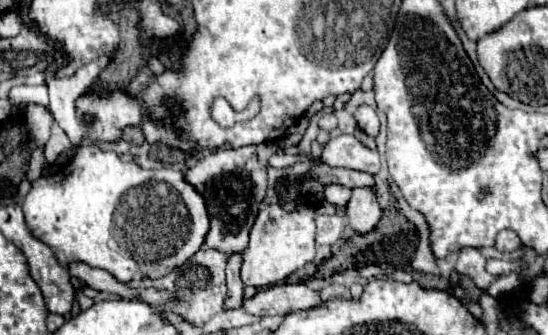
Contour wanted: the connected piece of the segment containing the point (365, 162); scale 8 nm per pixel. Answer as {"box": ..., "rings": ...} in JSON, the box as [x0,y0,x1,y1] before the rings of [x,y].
{"box":[321,135,381,173],"rings":[[[339,135],[323,147],[321,161],[331,167],[359,169],[365,173],[379,173],[381,161],[377,151],[363,147],[353,135]]]}

